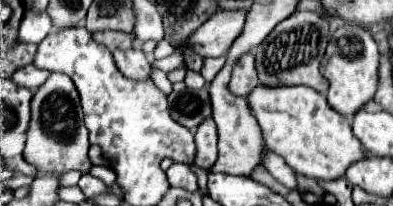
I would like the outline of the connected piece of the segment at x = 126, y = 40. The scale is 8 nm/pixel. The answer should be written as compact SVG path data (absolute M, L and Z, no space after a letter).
M95 32L95 40L113 48L131 48L135 44L135 34L129 32Z

